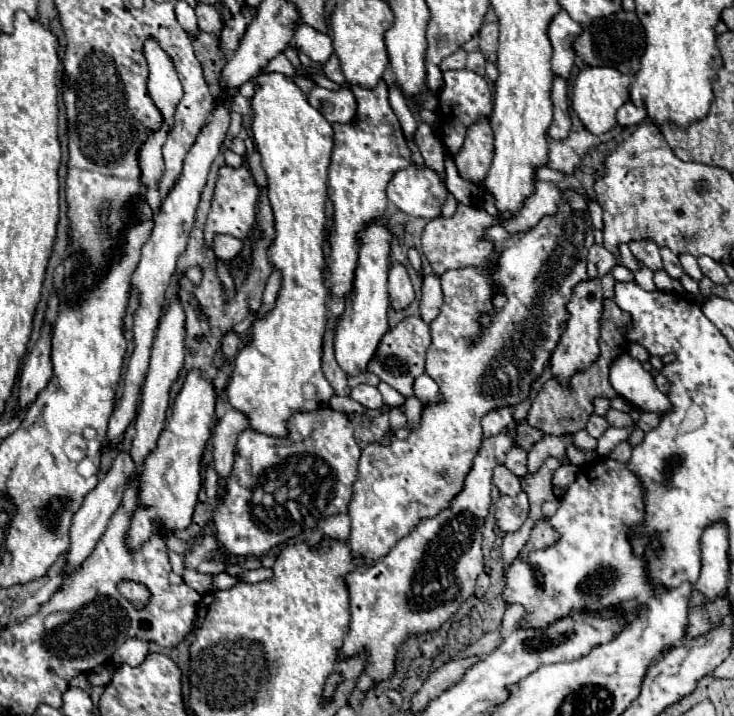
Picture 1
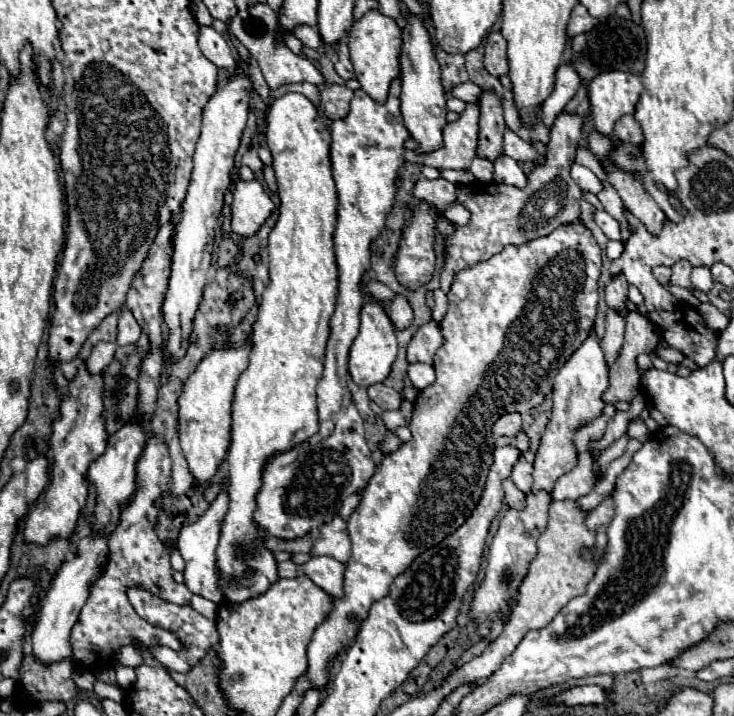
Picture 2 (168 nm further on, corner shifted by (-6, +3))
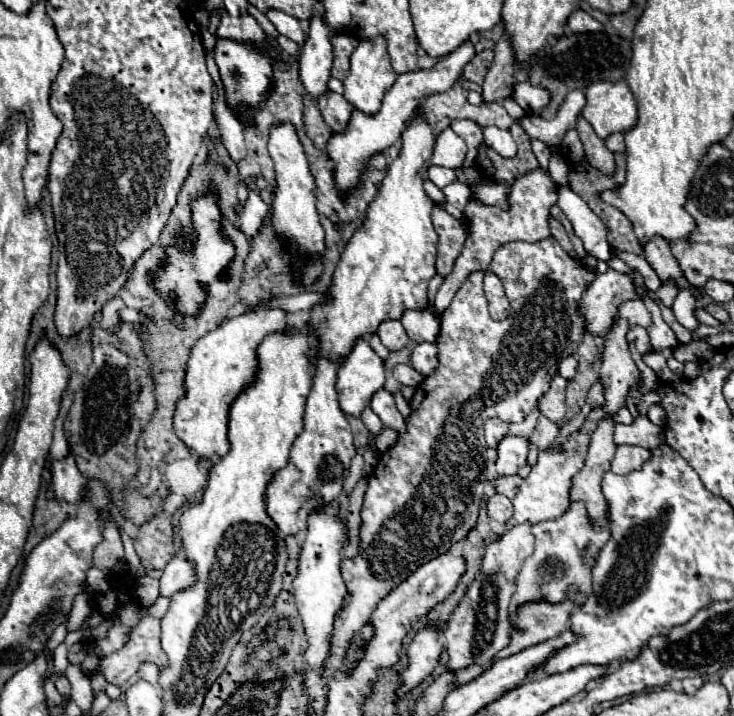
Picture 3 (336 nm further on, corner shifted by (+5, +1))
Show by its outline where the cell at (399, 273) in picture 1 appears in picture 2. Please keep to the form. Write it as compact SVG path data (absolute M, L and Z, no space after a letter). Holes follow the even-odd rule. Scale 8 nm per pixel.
M395 294L395 298L391 300L391 306L389 306L389 318L395 328L407 328L411 324L413 310L411 310L407 296Z

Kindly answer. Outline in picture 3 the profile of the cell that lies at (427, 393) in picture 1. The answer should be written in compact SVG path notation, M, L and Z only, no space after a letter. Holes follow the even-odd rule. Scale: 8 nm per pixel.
M398 364L398 366L394 368L394 378L396 378L400 384L408 384L408 386L418 386L418 384L422 382L422 376L420 376L414 368L410 368L410 366L406 366L406 364Z

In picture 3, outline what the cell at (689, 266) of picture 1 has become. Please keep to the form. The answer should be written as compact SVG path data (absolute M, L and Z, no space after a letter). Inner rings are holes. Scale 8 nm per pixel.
M680 290L678 296L676 296L676 302L672 306L672 312L674 312L676 320L684 328L688 328L690 332L694 332L698 328L698 324L700 324L694 310L696 310L696 300L694 300L692 290Z

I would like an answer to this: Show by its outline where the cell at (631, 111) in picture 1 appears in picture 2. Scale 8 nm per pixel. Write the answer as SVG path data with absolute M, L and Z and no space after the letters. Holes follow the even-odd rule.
M625 114L617 120L615 124L615 136L621 140L621 142L633 142L633 144L641 144L643 142L643 130L641 130L641 124L631 116L631 114Z

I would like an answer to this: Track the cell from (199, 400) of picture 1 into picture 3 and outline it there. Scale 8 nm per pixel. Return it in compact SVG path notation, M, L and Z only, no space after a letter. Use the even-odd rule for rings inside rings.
M268 300L256 302L246 312L218 324L216 330L202 336L190 352L186 370L186 396L178 402L174 414L176 436L202 460L222 458L230 450L228 414L230 404L256 380L256 348L274 332L288 330L288 312L270 308Z

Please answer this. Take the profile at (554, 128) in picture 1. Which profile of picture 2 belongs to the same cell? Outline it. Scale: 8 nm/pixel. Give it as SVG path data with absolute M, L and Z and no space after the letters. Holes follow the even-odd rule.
M561 112L551 126L551 140L547 144L545 166L539 166L529 172L527 186L523 190L505 184L481 184L481 182L471 182L467 186L457 188L457 202L469 208L471 218L467 224L449 222L453 232L447 234L441 244L443 292L449 292L455 272L495 256L509 244L527 244L533 238L547 236L561 224L579 220L579 200L583 192L569 176L569 166L575 160L579 138L581 138L581 116L575 112Z

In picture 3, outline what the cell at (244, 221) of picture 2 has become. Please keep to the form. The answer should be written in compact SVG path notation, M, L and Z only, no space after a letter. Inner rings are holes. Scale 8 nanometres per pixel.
M250 190L250 196L244 204L240 204L242 212L238 214L238 226L246 236L256 236L264 218L268 216L268 206L262 202L258 192Z

